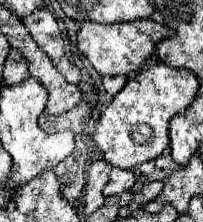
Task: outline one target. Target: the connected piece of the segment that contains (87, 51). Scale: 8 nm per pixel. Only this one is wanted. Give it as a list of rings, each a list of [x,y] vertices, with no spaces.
[[[136,19],[128,23],[94,23],[84,21],[78,31],[78,49],[80,53],[92,63],[92,67],[100,75],[136,75],[138,69],[144,65],[144,61],[154,51],[154,45],[170,37],[172,29],[168,25],[160,25],[154,19]]]

